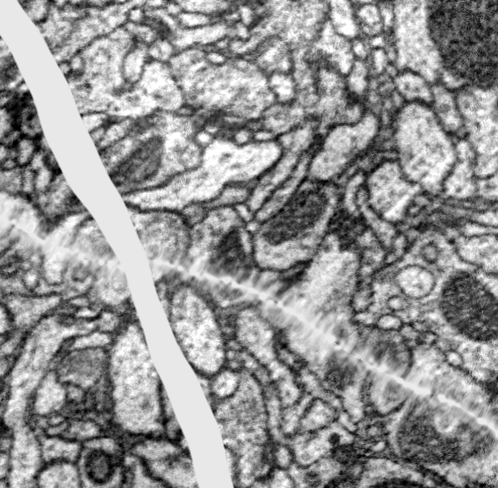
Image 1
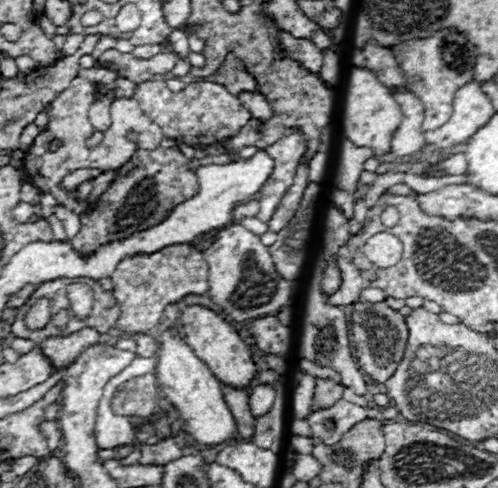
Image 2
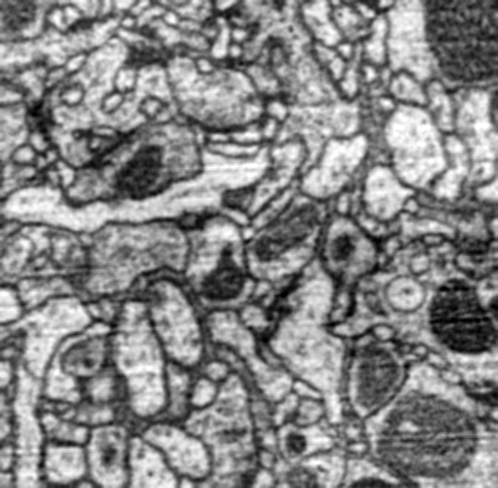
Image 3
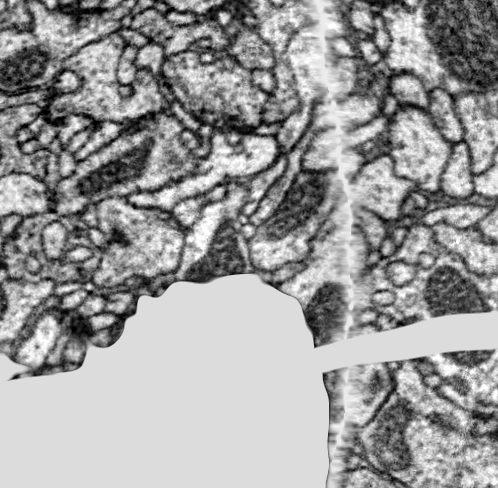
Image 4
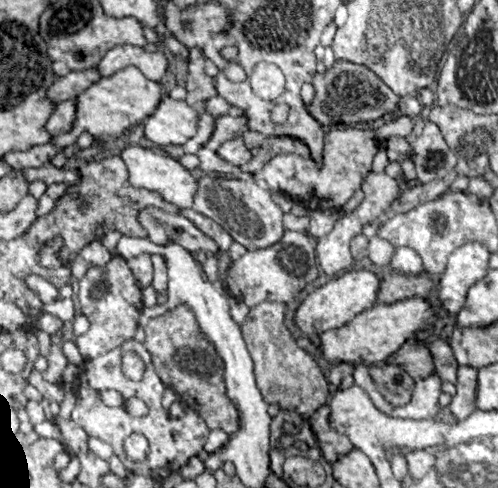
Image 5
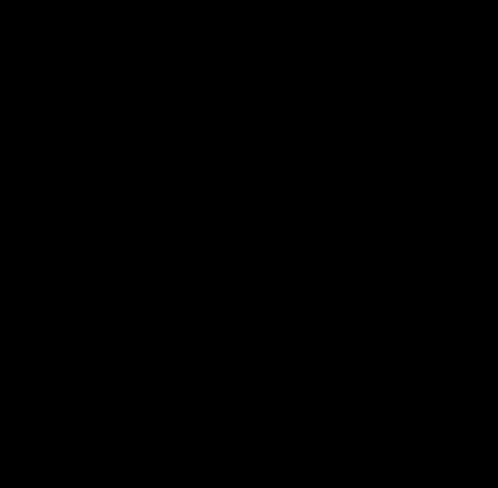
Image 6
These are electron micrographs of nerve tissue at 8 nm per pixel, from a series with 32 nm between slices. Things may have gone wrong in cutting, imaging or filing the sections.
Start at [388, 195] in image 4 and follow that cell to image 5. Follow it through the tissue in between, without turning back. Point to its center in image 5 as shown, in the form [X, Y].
[175, 122]

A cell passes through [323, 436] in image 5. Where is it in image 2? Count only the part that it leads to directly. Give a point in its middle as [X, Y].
[62, 351]

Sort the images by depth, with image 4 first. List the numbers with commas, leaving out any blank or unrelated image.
4, 1, 2, 3, 5

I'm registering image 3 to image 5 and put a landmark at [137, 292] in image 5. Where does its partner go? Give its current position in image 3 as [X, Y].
[223, 125]

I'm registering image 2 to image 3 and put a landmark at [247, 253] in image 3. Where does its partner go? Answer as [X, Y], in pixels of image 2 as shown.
[271, 257]

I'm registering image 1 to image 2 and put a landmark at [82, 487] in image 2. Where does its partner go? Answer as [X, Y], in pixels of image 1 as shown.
[9, 446]

